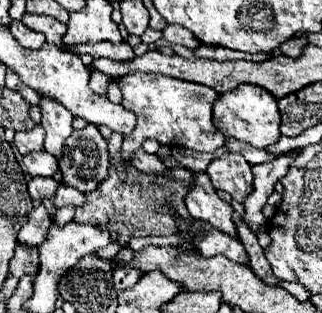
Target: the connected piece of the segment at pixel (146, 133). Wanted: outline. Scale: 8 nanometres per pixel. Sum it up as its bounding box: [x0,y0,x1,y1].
[118,73,226,163]

